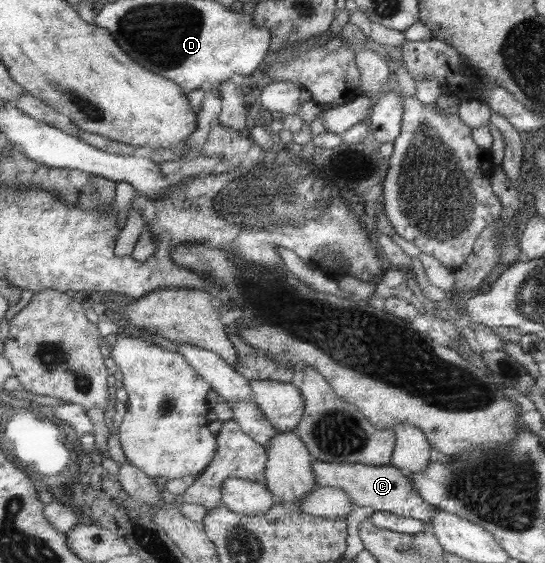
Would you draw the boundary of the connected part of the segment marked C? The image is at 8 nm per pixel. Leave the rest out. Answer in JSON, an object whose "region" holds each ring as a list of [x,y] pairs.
{"region":[[[315,460],[312,468],[318,486],[341,489],[351,497],[356,506],[411,517],[424,522],[424,525],[431,523],[435,514],[435,505],[426,503],[414,489],[413,482],[409,480],[406,473],[391,464],[372,466],[362,463],[330,463]]]}

